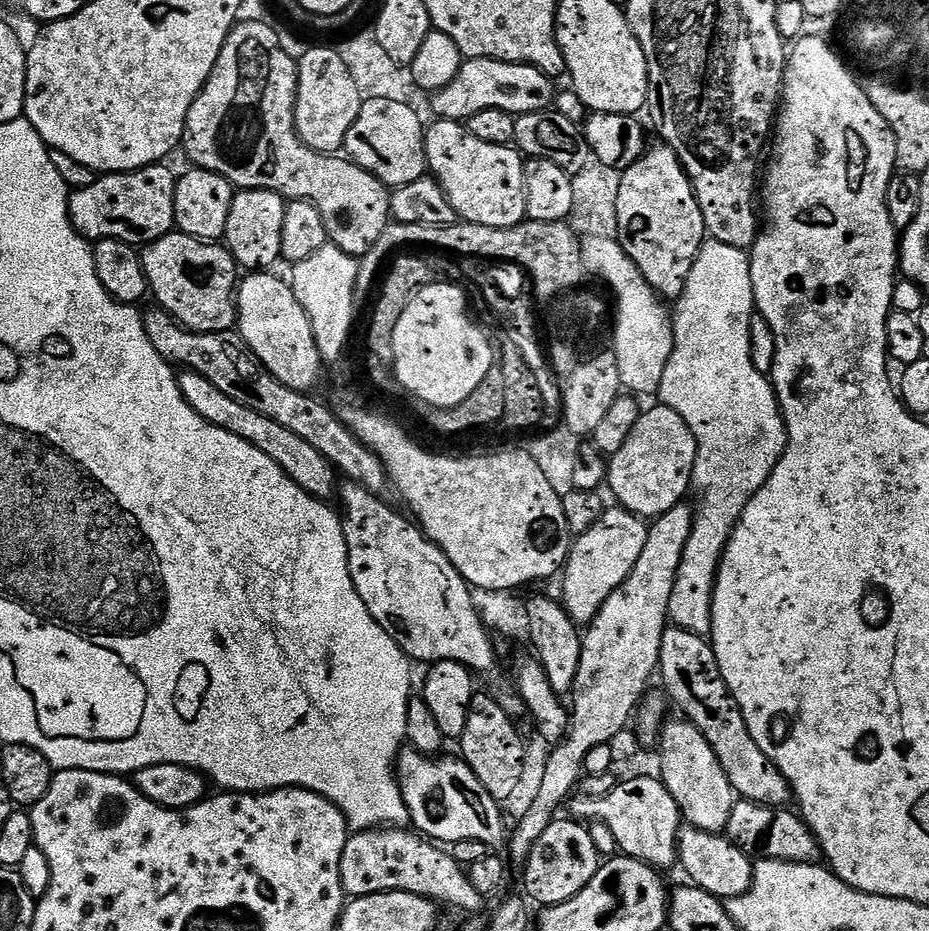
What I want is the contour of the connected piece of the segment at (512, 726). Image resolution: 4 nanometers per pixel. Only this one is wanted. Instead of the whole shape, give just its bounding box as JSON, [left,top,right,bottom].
[459,690,525,801]

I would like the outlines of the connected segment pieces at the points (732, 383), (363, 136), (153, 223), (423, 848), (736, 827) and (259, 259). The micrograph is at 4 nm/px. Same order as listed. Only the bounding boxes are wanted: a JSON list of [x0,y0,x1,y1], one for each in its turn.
[[658,239,788,637],[343,99,428,190],[68,163,177,246],[340,826,486,914],[726,799,822,865],[223,188,286,273]]

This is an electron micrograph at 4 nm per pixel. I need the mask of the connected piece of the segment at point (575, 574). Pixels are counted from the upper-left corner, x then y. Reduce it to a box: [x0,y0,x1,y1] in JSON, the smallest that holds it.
[562,506,649,625]

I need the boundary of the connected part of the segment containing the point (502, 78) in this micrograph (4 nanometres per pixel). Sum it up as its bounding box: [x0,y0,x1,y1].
[431,59,557,122]

